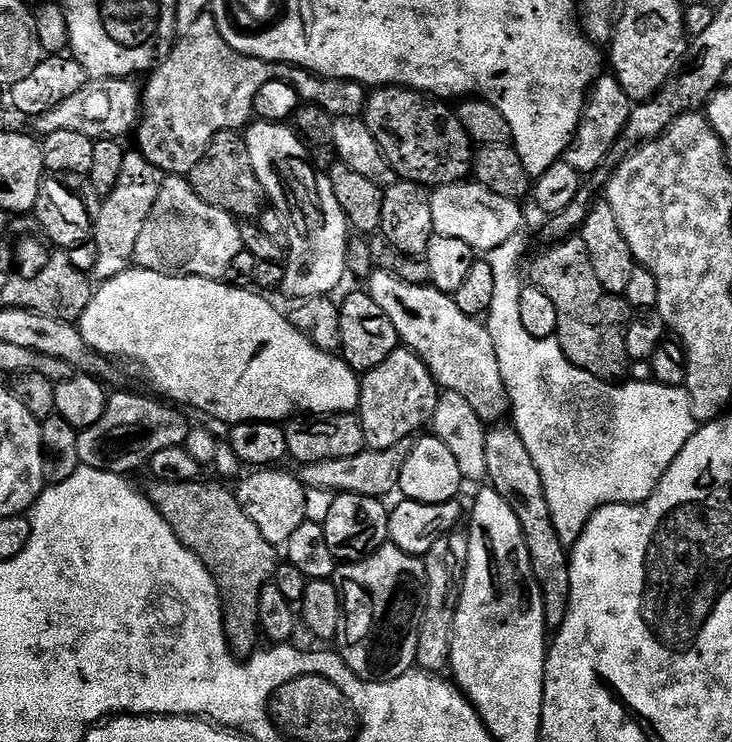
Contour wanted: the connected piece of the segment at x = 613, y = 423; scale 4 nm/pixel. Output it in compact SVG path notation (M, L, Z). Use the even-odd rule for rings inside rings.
M523 231L514 233L502 246L498 246L493 252L487 253L486 259L490 270L494 270L494 302L490 302L490 310L486 314L486 323L490 338L494 338L494 354L498 358L498 366L502 370L502 382L508 391L508 403L510 405L510 420L516 432L526 442L526 450L530 450L530 458L534 458L534 466L538 466L538 474L542 474L542 482L546 492L546 506L550 508L550 518L554 522L554 530L558 538L566 546L576 543L576 539L582 534L588 519L600 508L605 508L611 504L640 504L644 500L649 500L658 486L658 482L666 474L670 462L682 454L682 446L690 442L690 438L696 433L698 423L694 415L690 414L690 398L687 394L682 394L681 389L662 386L655 382L631 381L631 382L609 382L600 379L594 374L586 374L586 370L578 370L562 354L560 343L555 338L534 338L526 334L526 326L522 326L522 314L518 314L518 302L520 301L520 255L524 252Z

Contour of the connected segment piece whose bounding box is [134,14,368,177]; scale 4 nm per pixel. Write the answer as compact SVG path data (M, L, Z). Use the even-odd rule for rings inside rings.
M211 14L198 18L198 22L190 26L190 30L180 32L172 46L168 57L166 52L163 59L153 67L147 77L148 85L143 85L142 119L134 132L135 147L159 172L170 176L187 177L188 173L194 170L194 166L198 166L198 158L206 154L206 146L210 146L210 142L219 132L235 132L243 129L253 119L252 107L258 90L271 80L286 82L286 86L294 86L303 103L322 106L326 114L341 120L359 117L368 102L365 85L353 80L329 80L304 68L298 68L294 64L272 64L268 60L250 58L234 50L228 45L226 38L222 38Z

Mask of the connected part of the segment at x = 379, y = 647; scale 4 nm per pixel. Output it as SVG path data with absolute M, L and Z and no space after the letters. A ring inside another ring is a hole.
M392 543L383 544L364 560L344 562L334 577L340 602L344 605L344 619L338 637L338 655L360 680L393 680L413 671L418 650L418 634L424 621L424 605L428 602L428 579L423 559L398 550Z

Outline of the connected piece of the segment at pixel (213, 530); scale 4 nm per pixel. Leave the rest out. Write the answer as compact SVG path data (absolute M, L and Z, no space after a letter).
M203 479L181 484L153 483L146 495L162 518L178 534L186 546L210 570L224 605L224 633L228 648L238 658L247 658L257 651L262 640L259 629L258 602L262 590L276 575L277 545L266 542L246 518L246 510L236 501L235 491L220 484L204 484Z

